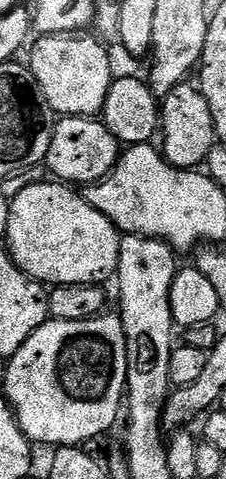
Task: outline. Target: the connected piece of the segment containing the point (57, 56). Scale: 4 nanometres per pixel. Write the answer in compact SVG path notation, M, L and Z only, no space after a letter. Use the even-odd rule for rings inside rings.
M86 32L77 34L48 34L39 37L34 47L31 45L28 65L40 84L40 92L44 92L44 100L54 109L55 115L67 118L94 118L101 115L104 104L108 100L110 86L116 77L114 66L110 63L110 54Z

